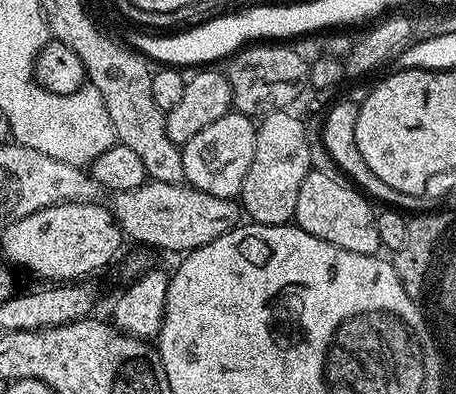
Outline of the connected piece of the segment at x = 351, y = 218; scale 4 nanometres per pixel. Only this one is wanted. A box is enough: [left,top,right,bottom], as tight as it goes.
[295,170,382,255]

